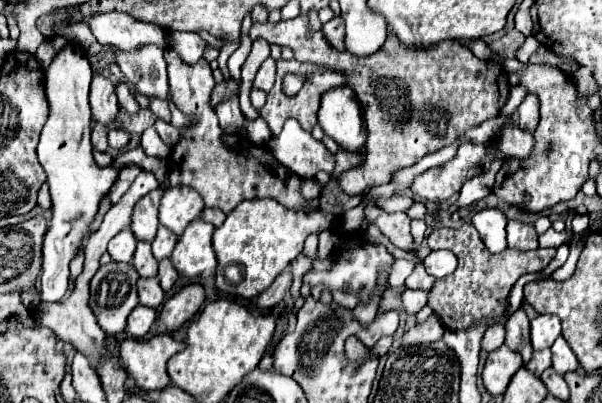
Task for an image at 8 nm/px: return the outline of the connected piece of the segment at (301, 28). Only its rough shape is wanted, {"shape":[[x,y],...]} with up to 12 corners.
{"shape":[[308,16],[252,22],[250,38],[346,74],[362,106],[358,196],[388,184],[510,92],[498,62],[458,42],[336,54]]}

